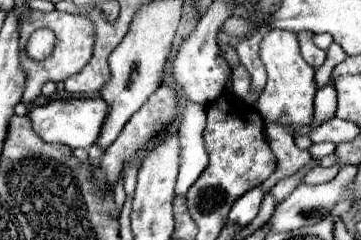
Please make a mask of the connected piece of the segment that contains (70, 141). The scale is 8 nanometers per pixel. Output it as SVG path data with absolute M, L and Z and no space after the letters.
M100 97L92 99L52 99L46 105L30 109L30 123L32 129L46 141L46 143L62 143L70 149L86 149L96 143L102 121L108 113L108 105Z

